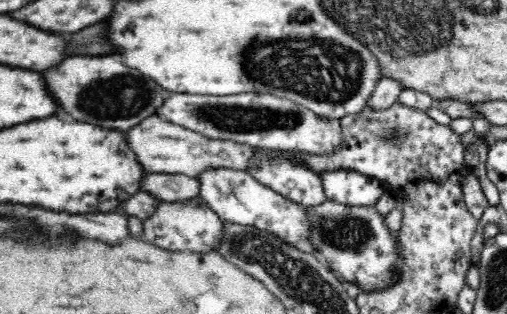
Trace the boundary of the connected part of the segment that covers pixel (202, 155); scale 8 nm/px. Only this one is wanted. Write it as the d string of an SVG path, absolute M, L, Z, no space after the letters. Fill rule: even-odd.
M161 117L145 119L135 129L131 129L127 135L145 171L153 175L161 175L161 173L163 175L187 175L191 179L199 179L201 173L209 169L221 169L221 167L247 173L255 155L259 153L259 147L251 147L247 143L237 143L237 141L225 141L225 139L209 139L187 127L179 127L169 121L163 121Z

